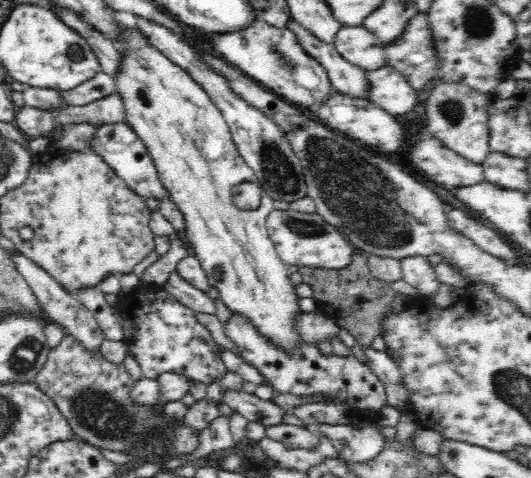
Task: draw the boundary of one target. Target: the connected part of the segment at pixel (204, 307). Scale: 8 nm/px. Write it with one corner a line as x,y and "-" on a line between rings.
171,269
161,286
172,294
181,304
189,306
195,312
214,313
215,305
207,291
193,286
177,269

